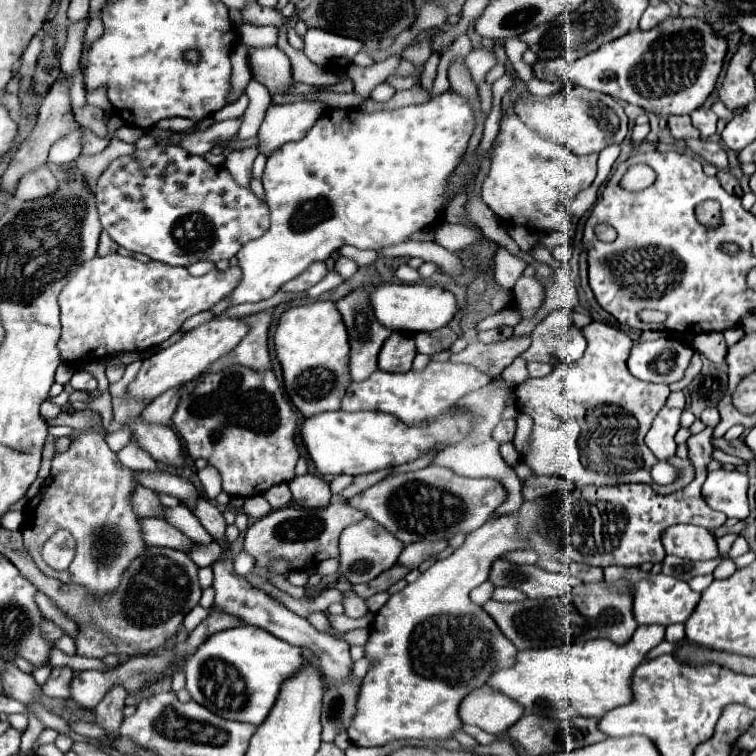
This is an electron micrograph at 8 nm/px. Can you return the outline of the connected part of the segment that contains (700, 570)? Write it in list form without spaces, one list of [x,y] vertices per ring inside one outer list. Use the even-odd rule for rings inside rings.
[[[665,556],[663,560],[663,574],[673,576],[673,578],[681,578],[681,580],[689,580],[693,576],[699,574],[713,574],[713,570],[721,564],[721,556],[713,558],[709,562],[691,562],[685,558],[677,558],[677,556]]]

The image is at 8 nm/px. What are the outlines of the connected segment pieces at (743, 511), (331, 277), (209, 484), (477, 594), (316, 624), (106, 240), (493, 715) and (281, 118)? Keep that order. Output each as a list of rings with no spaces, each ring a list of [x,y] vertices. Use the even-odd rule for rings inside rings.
[[[713,470],[707,474],[707,480],[701,488],[701,494],[713,510],[727,514],[729,518],[747,518],[747,476],[737,470]]]
[[[329,270],[329,272],[327,272],[327,276],[325,276],[319,284],[315,284],[311,290],[307,290],[305,294],[307,294],[307,298],[317,298],[319,294],[323,294],[323,292],[329,292],[329,290],[337,288],[339,284],[343,284],[343,276],[341,276],[337,270]]]
[[[205,466],[203,470],[199,470],[199,480],[203,484],[203,492],[207,500],[215,500],[221,492],[221,474],[217,468],[213,466]]]
[[[487,580],[487,582],[483,582],[481,586],[477,586],[477,588],[471,592],[471,596],[469,596],[469,598],[471,598],[475,604],[479,604],[479,606],[481,606],[481,604],[485,604],[487,600],[491,600],[493,590],[495,590],[493,582],[489,582],[489,580]]]
[[[315,612],[315,614],[311,614],[307,620],[309,620],[309,622],[311,622],[311,626],[313,626],[313,628],[317,628],[319,632],[325,632],[325,634],[329,634],[329,636],[337,638],[337,640],[343,640],[343,634],[341,634],[341,632],[337,632],[335,628],[331,628],[331,624],[329,624],[329,620],[327,620],[327,616],[325,616],[323,612]]]
[[[101,232],[101,240],[99,240],[99,250],[97,250],[97,254],[99,254],[99,256],[107,256],[107,254],[111,254],[111,252],[115,252],[115,250],[117,250],[117,244],[109,238],[109,234]]]
[[[489,686],[469,692],[459,706],[459,718],[463,724],[477,726],[495,736],[507,732],[521,716],[523,708],[517,702]]]
[[[309,100],[269,106],[257,134],[261,140],[259,152],[269,156],[285,142],[301,140],[325,110],[327,106],[323,102],[309,102]]]

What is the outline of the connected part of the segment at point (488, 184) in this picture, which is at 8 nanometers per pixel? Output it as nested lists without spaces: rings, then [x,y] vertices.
[[[503,112],[499,126],[491,168],[481,186],[483,202],[501,220],[529,230],[565,232],[569,228],[569,204],[597,176],[597,154],[575,156],[561,144],[541,140],[511,112]]]

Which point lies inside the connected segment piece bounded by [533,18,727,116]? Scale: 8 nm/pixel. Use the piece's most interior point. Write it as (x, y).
(671, 69)

